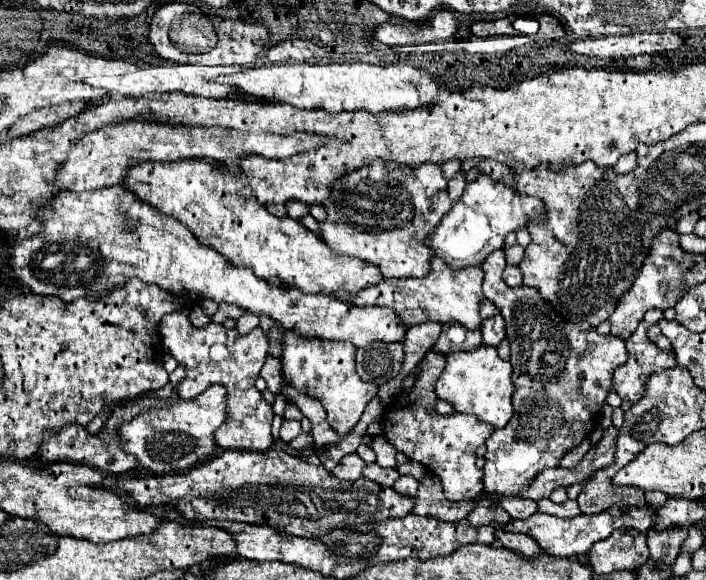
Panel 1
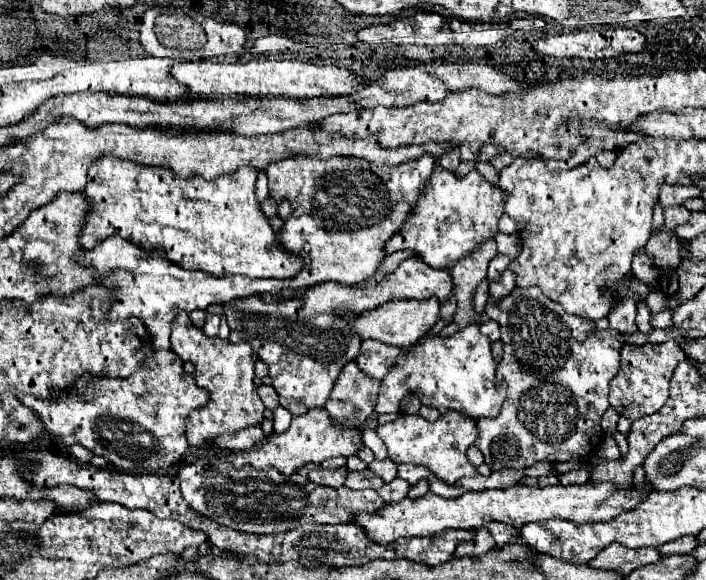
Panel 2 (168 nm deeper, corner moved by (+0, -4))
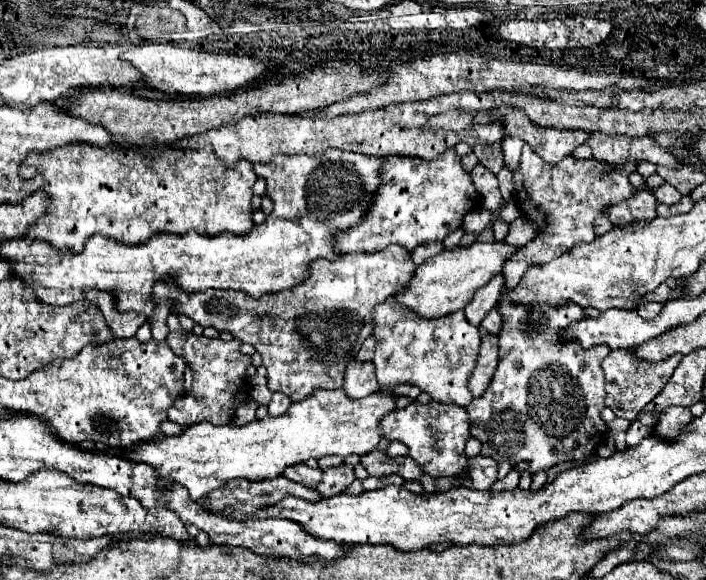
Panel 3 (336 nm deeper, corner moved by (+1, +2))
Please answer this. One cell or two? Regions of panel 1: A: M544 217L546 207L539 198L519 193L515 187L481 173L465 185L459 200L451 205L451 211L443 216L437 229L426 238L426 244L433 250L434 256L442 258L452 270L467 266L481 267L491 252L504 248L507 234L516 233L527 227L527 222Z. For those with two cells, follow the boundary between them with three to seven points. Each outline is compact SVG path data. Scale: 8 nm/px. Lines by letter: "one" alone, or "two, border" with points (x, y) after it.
A: one

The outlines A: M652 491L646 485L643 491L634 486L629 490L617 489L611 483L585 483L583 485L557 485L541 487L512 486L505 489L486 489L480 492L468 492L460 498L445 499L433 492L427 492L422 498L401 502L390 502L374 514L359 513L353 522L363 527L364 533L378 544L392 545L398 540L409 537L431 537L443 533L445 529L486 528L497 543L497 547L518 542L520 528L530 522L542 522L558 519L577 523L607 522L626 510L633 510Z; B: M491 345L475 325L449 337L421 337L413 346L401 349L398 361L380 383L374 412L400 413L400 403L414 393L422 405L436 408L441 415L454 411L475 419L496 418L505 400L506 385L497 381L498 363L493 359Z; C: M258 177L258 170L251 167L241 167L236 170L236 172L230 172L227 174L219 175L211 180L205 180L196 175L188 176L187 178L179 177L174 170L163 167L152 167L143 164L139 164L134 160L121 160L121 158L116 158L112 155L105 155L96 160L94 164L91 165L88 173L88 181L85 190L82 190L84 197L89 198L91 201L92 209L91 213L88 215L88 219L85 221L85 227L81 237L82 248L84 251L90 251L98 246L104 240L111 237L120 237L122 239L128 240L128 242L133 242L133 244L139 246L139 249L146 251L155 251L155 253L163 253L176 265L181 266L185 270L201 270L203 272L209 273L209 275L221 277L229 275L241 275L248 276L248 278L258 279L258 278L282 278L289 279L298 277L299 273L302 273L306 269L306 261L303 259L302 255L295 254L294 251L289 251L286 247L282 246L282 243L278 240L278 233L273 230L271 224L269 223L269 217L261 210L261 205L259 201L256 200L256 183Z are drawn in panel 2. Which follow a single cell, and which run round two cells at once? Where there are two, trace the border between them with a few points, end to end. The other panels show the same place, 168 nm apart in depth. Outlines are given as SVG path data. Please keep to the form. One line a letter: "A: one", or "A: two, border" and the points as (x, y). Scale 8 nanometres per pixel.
A: two, border (486, 527), (490, 521), (495, 520), (514, 525), (519, 529)
B: one
C: one

